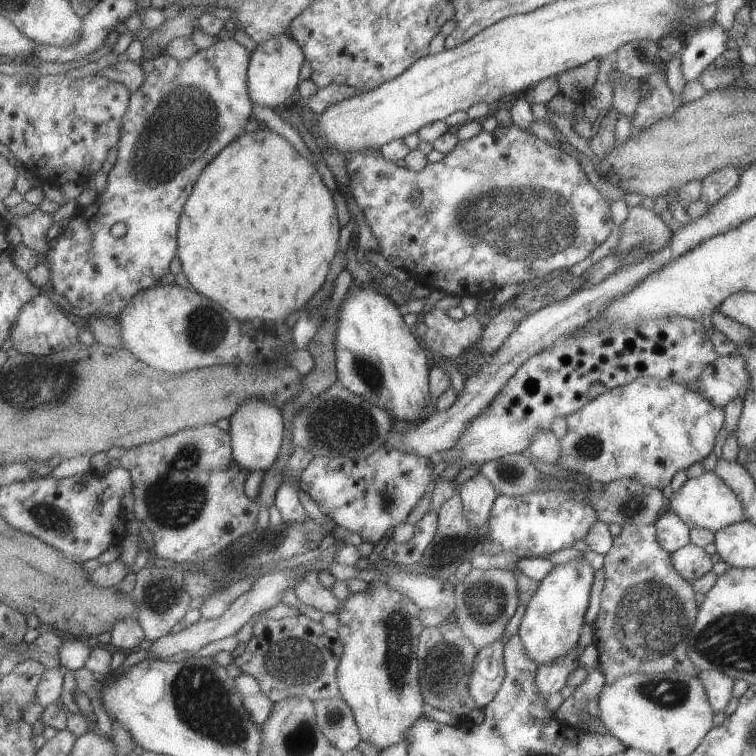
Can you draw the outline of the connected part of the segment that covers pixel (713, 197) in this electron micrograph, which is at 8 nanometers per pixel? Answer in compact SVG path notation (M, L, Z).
M726 166L705 176L702 181L700 200L704 200L706 206L712 206L718 200L722 200L738 186L740 171L732 166Z

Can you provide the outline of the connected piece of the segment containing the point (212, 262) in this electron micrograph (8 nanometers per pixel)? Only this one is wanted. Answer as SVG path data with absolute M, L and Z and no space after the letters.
M274 130L248 132L204 170L186 205L178 236L182 276L242 322L258 318L259 322L268 320L280 327L298 310L305 312L310 300L327 284L340 250L342 228L334 192L326 186L313 160L302 156L288 138Z

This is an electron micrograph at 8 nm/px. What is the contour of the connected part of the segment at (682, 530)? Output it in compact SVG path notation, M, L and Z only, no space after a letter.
M672 510L658 517L655 522L655 532L660 546L669 553L691 543L691 529Z

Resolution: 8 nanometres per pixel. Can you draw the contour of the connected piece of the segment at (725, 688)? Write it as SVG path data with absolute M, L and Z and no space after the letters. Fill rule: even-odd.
M700 671L698 680L702 682L706 696L715 713L726 710L730 698L732 698L732 686L734 680L722 671Z

